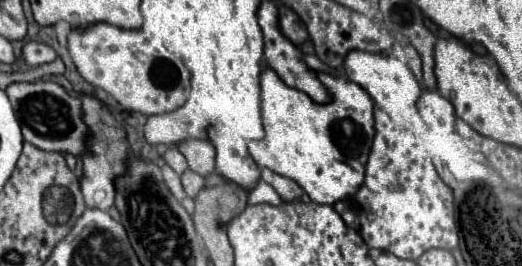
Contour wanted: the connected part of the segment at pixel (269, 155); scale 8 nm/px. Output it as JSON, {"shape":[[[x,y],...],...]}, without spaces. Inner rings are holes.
{"shape":[[[265,67],[260,76],[261,121],[265,127],[265,137],[261,141],[249,141],[247,147],[259,169],[267,167],[283,177],[291,177],[293,181],[299,181],[299,185],[315,203],[333,205],[335,201],[341,201],[347,195],[349,197],[355,195],[355,191],[363,183],[363,169],[375,137],[375,117],[373,117],[375,103],[361,85],[349,81],[343,75],[333,77],[329,73],[317,71],[317,77],[327,89],[327,93],[331,95],[329,103],[321,103],[321,105],[315,103],[307,93],[285,85],[273,69]]]}

